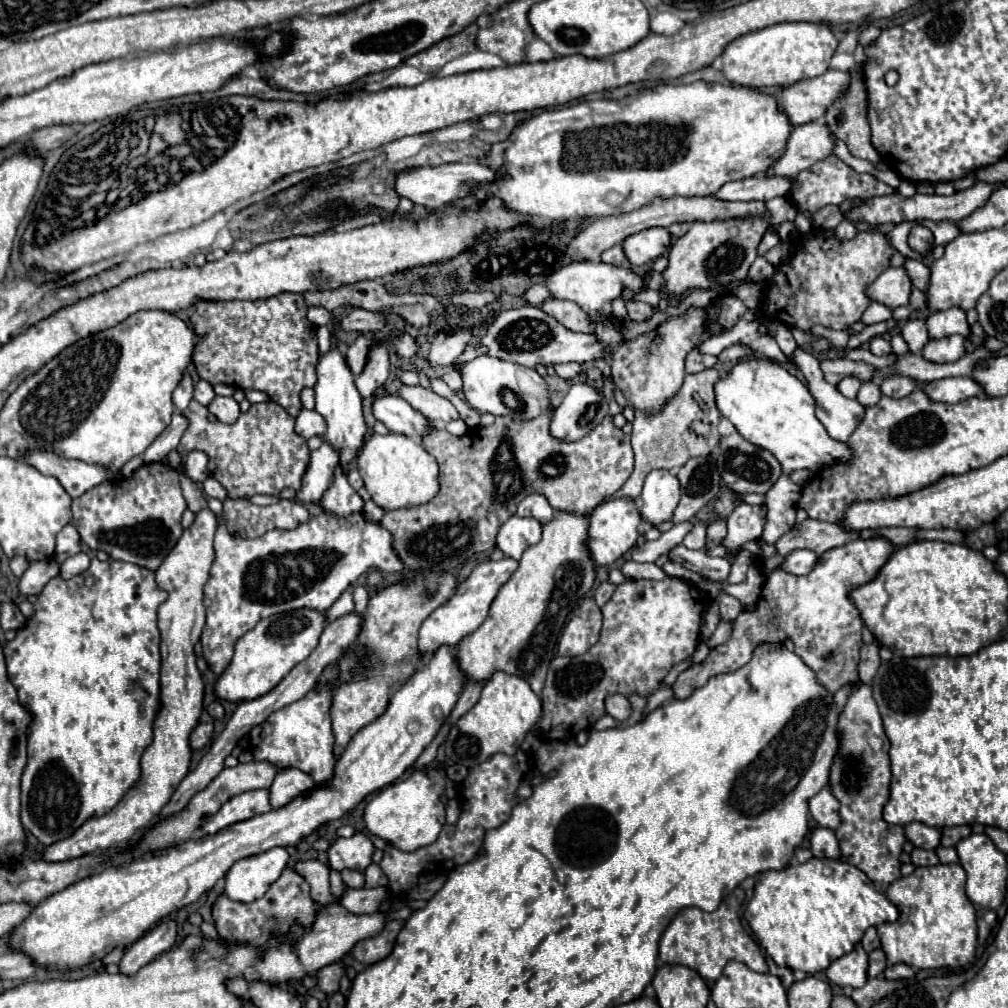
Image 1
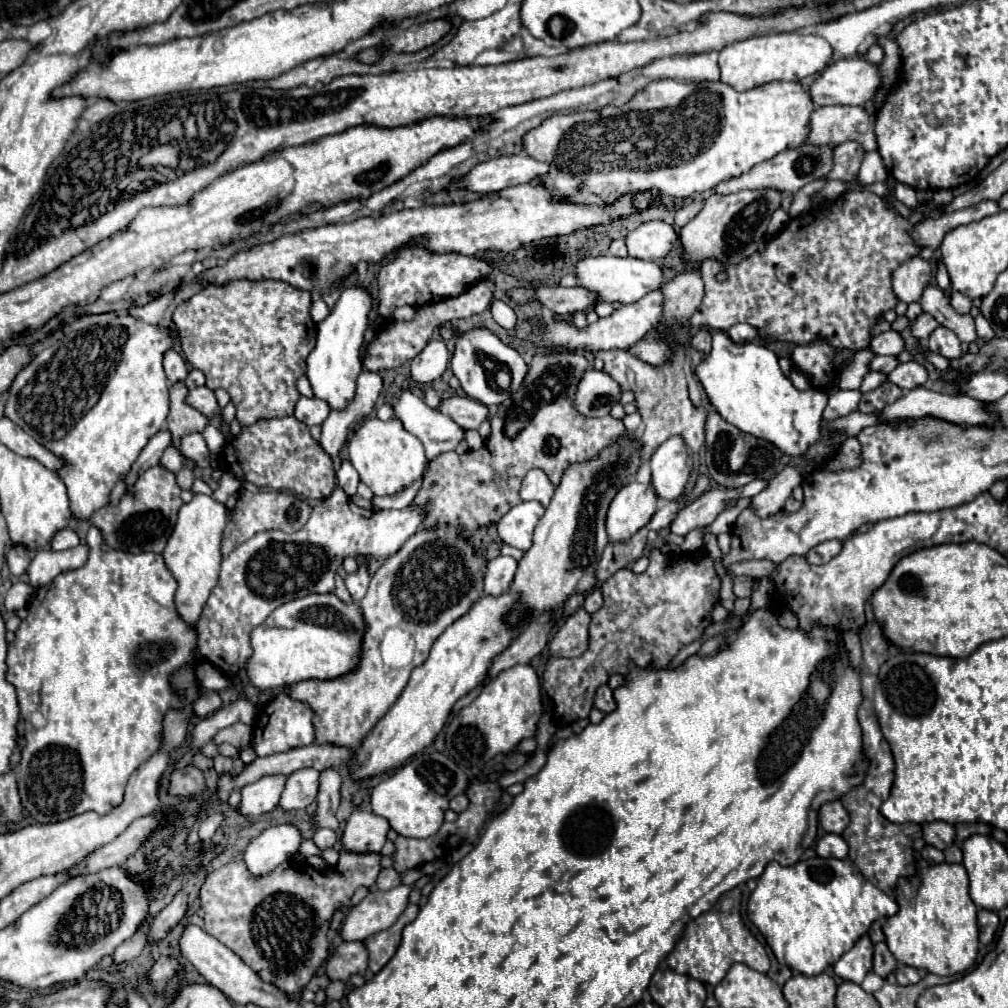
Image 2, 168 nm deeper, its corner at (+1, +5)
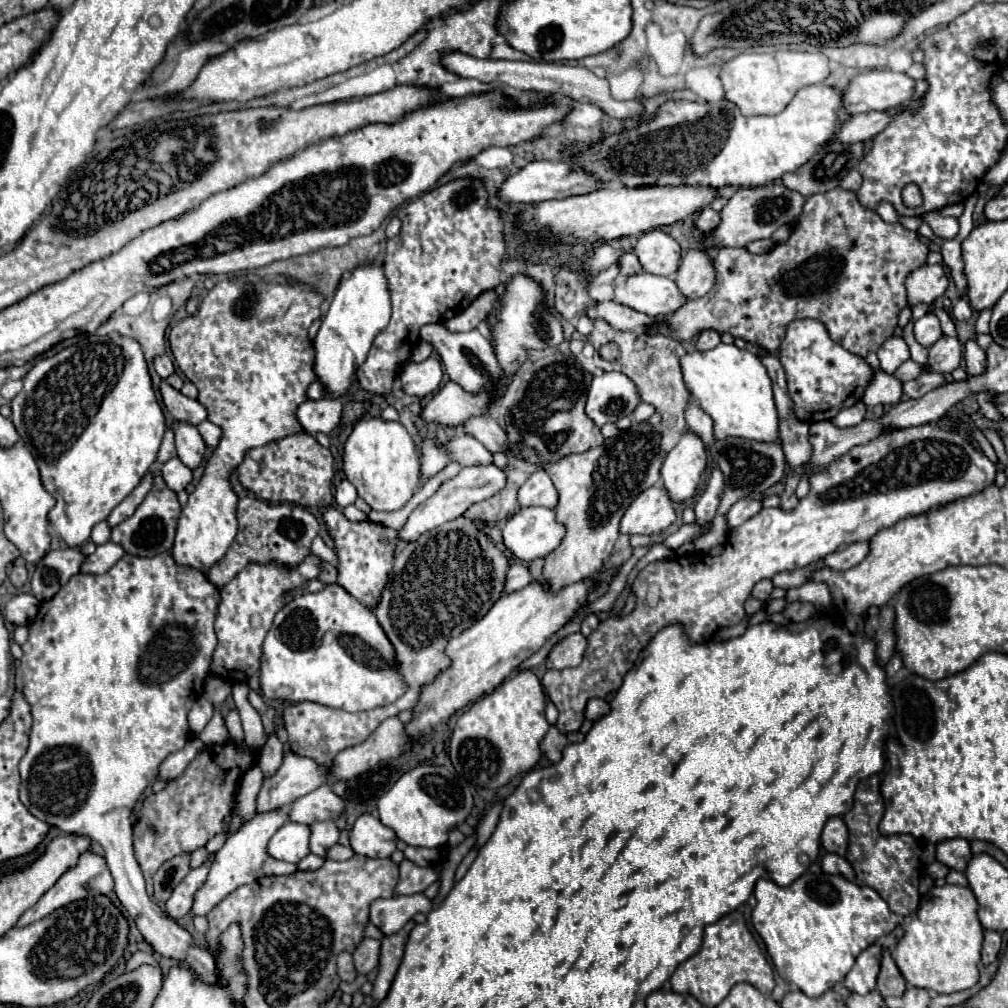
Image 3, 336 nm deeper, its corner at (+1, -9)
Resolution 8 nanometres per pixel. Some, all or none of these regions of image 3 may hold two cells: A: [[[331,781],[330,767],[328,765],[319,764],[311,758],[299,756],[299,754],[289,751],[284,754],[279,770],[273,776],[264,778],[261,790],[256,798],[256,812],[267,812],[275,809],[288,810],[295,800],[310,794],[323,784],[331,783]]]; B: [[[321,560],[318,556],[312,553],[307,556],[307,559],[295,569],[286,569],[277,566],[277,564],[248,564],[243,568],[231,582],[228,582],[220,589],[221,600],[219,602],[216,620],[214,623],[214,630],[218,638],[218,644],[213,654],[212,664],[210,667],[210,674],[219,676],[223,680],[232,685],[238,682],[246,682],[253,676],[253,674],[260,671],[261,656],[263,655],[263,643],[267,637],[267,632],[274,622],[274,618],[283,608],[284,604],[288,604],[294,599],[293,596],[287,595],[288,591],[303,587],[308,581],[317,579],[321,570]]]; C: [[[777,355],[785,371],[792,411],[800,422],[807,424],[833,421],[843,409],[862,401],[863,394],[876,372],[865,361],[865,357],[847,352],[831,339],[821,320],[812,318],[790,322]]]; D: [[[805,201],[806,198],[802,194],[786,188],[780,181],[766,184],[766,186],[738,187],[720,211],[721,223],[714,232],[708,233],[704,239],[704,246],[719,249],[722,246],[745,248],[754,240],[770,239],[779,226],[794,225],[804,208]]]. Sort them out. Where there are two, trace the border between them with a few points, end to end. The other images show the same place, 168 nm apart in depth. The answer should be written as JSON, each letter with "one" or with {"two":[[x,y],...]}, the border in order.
{"A":"one","B":"one","C":"one","D":"one"}

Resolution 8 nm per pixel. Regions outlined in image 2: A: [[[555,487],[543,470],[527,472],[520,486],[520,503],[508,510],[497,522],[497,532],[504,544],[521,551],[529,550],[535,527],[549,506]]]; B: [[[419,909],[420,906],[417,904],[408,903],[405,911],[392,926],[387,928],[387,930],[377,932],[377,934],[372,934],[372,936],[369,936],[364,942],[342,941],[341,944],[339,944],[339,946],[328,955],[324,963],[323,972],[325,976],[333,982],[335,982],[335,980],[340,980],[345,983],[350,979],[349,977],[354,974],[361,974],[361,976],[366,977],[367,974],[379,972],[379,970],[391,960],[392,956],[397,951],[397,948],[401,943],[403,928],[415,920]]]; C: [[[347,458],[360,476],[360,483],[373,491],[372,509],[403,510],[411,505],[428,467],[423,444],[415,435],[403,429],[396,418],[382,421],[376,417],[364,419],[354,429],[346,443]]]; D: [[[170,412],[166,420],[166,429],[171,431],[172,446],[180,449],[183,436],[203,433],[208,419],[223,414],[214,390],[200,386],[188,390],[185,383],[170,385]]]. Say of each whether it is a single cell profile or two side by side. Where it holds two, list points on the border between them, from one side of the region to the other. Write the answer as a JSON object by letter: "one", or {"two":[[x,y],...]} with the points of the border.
{"A":{"two":[[520,501],[534,500],[545,507]]},"B":{"two":[[363,942],[363,947],[367,953],[367,970],[369,973]]},"C":{"two":[[421,479],[416,480],[396,493],[374,496]]},"D":{"two":[[189,390],[186,400],[207,419]]}}

